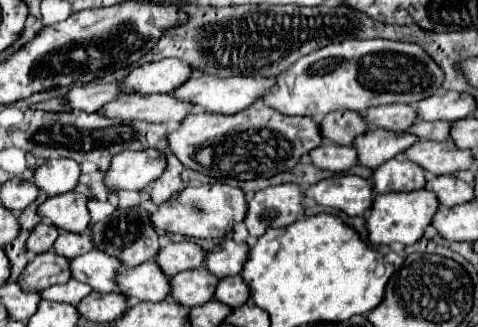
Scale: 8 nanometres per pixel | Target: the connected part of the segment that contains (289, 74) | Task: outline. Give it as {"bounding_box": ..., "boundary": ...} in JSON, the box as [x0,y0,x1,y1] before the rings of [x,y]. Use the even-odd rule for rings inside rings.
{"bounding_box":[262,39,444,121],"boundary":[[[350,39],[326,45],[298,59],[286,73],[278,75],[278,85],[262,101],[284,115],[306,115],[320,121],[338,109],[366,113],[370,107],[386,103],[418,103],[442,89],[444,73],[440,65],[416,43],[386,39]]]}

